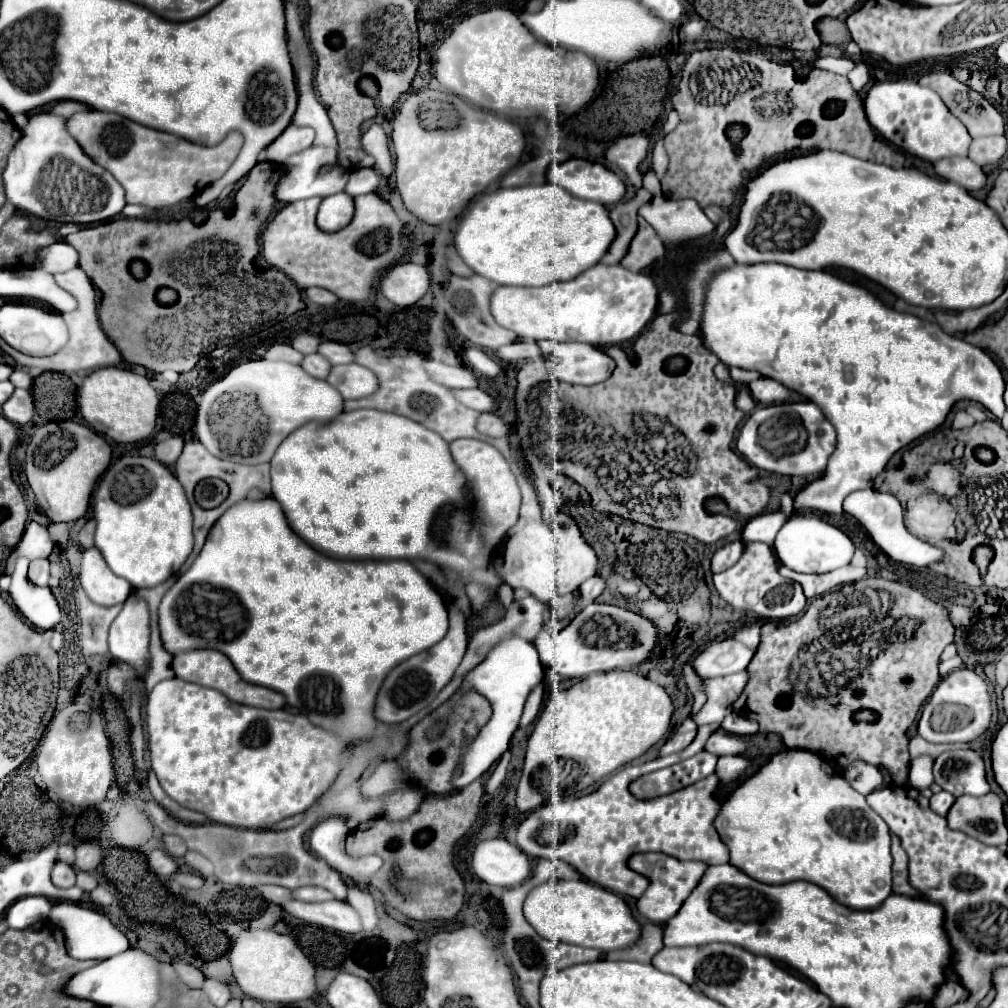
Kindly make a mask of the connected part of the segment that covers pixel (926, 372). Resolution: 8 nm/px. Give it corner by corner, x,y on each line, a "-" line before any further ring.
734,264
732,268
720,272
712,282
710,282
710,290
708,290
708,302
706,302
706,312
704,312
706,320
704,320
704,334
706,334
706,348
710,348
720,362
724,362
726,366
738,366
738,368
746,368
746,370
756,370
766,378
778,380
780,384
792,388
794,392
802,394
804,398
812,400
828,418
828,422
836,428
838,434
838,444
834,454
828,460
828,468
826,472
816,478
814,482
806,484
804,490
794,498
794,510
806,508
806,510
820,510
826,514
840,514
842,512
842,500
854,492
854,490
862,490
872,486
874,478
886,468
888,460
902,448
906,448
910,442
914,442
916,438
936,430
938,426
942,426
946,422
948,412
952,410
952,406
960,400
970,400
970,402
978,402
984,408
988,408
996,418
1002,418
1006,406
1002,400
1004,394
1004,378
1000,368
994,364
994,360
980,348
968,344
962,338
950,336
946,334
936,322
928,322
922,318
916,318
912,314
904,314
904,312
896,312
888,306
884,306
872,292
868,292
862,286
856,286
852,282
846,282
830,272
824,270
798,270
792,266
782,266
782,264
754,264
754,266
742,266
742,264

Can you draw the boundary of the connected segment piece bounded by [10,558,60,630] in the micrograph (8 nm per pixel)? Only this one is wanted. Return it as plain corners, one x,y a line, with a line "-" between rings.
18,560
12,574
10,596
20,614
40,630
50,630
60,622
60,606
50,588
40,588
26,578
28,560

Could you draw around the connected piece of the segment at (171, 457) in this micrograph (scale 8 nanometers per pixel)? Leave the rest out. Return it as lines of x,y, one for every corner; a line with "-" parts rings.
172,436
172,438
164,440
164,442
158,442
154,458
160,460
162,464
166,464
166,466
172,466
178,460
180,452
182,452
182,444
184,444
182,436

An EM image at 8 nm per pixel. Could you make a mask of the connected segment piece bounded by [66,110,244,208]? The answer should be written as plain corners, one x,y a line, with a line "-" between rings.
100,110
78,112
66,126
82,150
122,184
128,204
142,204
150,208
164,208
180,200
194,198
208,184
224,176
244,144
240,132
230,132
218,146
198,146
184,138
136,124
120,114

